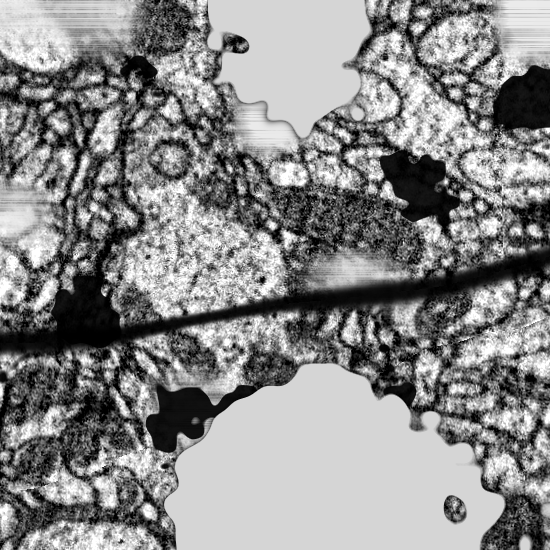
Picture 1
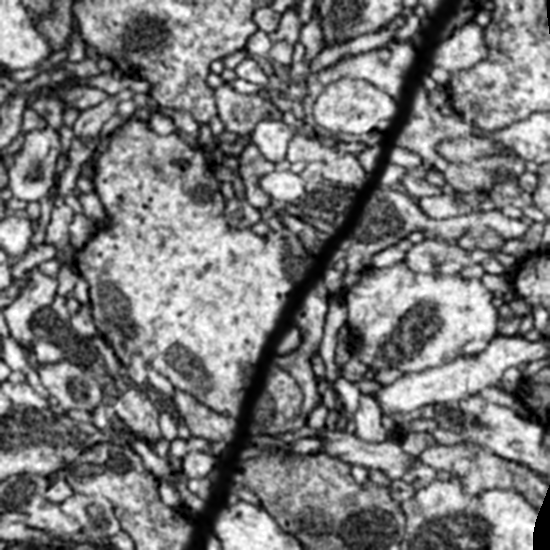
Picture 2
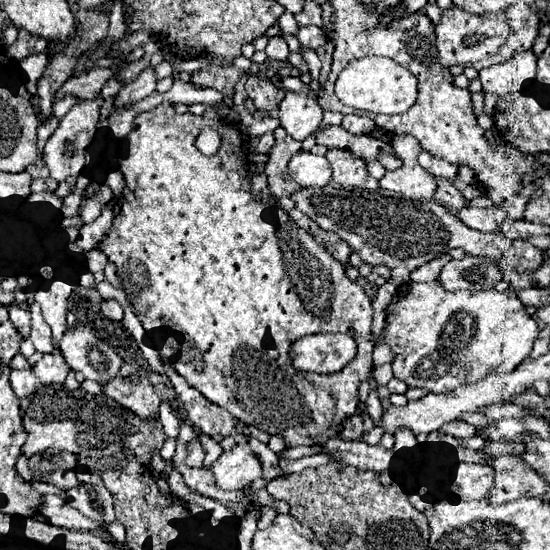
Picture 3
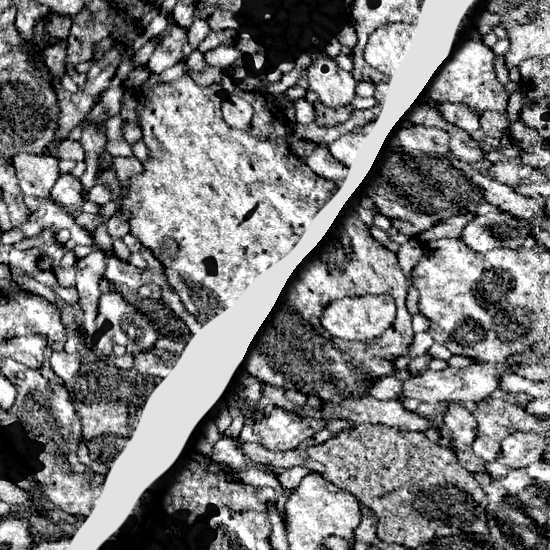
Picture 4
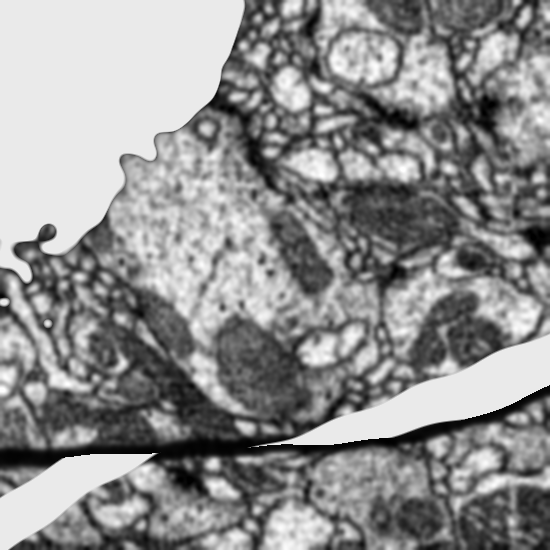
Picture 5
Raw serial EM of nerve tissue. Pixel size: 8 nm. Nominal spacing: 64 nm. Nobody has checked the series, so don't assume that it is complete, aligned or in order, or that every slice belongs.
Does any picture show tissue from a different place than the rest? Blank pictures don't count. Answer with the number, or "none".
none

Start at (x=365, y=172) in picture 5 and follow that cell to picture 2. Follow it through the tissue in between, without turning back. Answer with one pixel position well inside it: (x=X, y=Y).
(x=338, y=165)

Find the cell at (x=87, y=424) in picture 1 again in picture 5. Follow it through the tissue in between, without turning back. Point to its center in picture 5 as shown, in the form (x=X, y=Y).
(x=182, y=511)

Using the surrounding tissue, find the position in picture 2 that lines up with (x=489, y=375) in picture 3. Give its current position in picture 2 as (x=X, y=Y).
(x=454, y=360)

